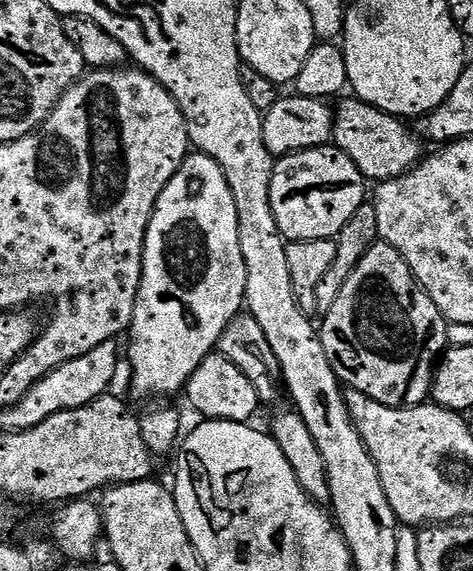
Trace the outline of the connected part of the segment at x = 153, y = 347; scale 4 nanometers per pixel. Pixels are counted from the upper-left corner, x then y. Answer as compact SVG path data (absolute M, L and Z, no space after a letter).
M203 154L189 155L187 160L182 162L178 174L170 178L166 190L156 203L154 214L148 223L148 229L144 235L144 265L142 266L142 278L140 279L140 289L136 295L136 305L134 306L134 318L132 326L126 333L128 348L126 344L126 364L132 367L132 392L142 399L148 400L151 396L176 396L185 391L188 387L188 379L202 366L202 362L207 356L217 351L217 344L222 338L223 332L230 326L233 319L241 315L246 301L246 262L242 258L242 246L238 238L238 206L234 206L234 194L230 194L230 186L226 182L226 174L222 174L222 166L214 162L214 158Z

